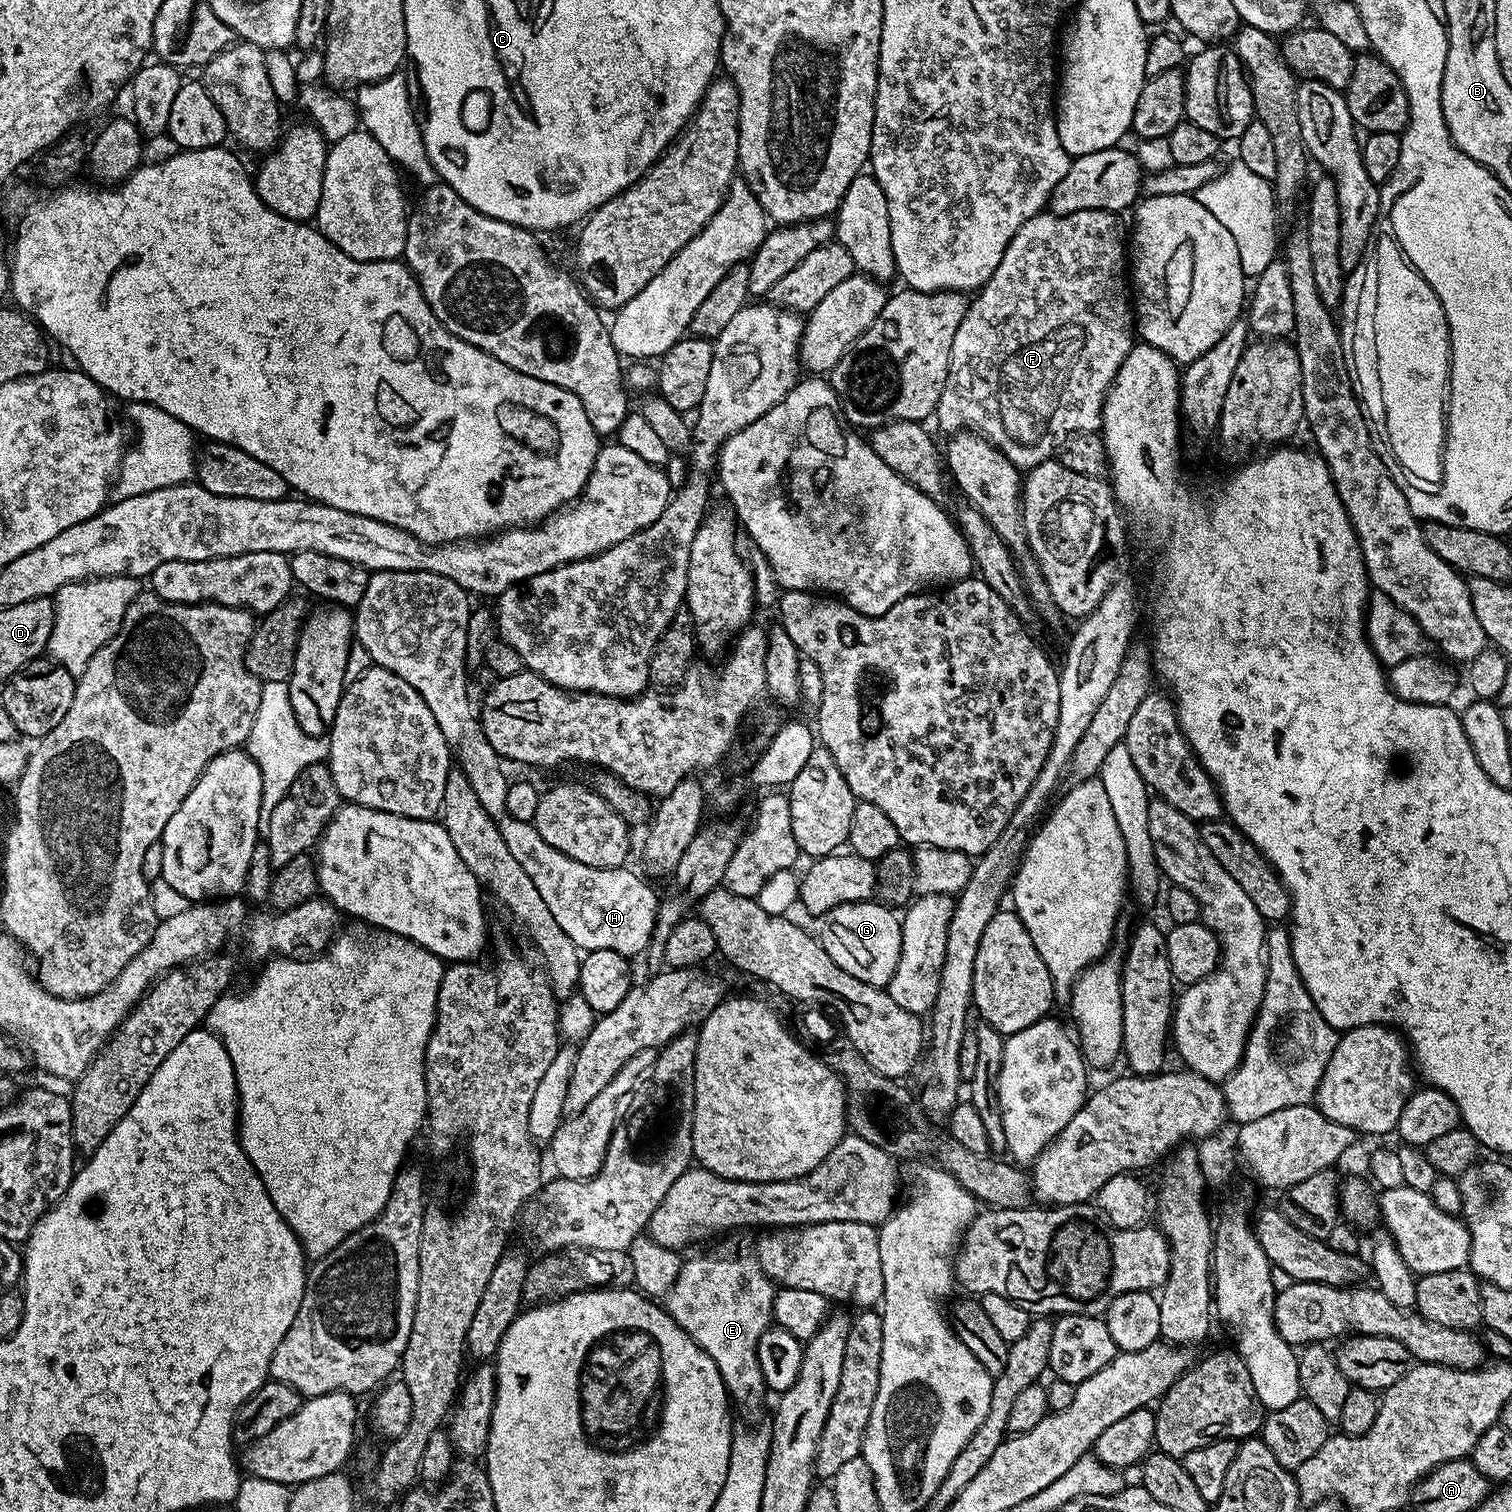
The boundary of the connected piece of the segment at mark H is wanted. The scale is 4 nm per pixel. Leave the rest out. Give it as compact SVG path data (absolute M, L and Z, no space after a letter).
M374 572L368 577L368 589L362 594L362 602L354 609L355 639L369 652L371 663L377 668L385 668L398 678L410 682L418 694L422 694L422 702L430 706L430 714L434 714L434 722L438 722L438 730L448 740L448 746L457 756L458 766L470 780L474 793L478 794L486 814L496 823L501 832L502 841L514 854L514 859L533 879L539 894L542 894L547 909L554 914L554 919L562 926L570 941L574 942L585 953L594 950L614 950L629 958L639 957L647 948L652 931L656 925L656 909L658 892L651 888L640 876L635 876L628 866L622 868L595 868L582 862L574 862L566 854L554 850L542 834L538 834L536 825L514 818L508 812L508 786L510 777L504 773L505 765L502 757L496 753L494 746L486 738L478 719L477 709L472 708L472 700L468 697L470 690L470 669L466 662L466 630L468 619L472 616L469 593L465 592L458 582L450 578L442 578L442 574L429 572Z

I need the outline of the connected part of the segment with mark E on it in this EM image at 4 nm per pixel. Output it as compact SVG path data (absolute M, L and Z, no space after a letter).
M696 1256L693 1260L685 1259L680 1266L678 1278L666 1290L663 1297L663 1307L667 1308L670 1318L682 1326L690 1338L718 1366L722 1374L724 1389L728 1392L733 1401L736 1400L745 1408L746 1411L752 1412L764 1400L766 1385L762 1378L762 1370L758 1366L758 1338L773 1323L772 1307L778 1288L771 1276L768 1276L760 1268L759 1260L744 1256Z

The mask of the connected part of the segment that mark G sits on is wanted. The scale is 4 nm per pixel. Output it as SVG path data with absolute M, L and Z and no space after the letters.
M872 900L840 904L828 911L828 925L825 926L824 933L819 933L818 939L826 954L830 954L830 958L834 958L834 962L838 962L846 974L854 974L854 978L862 978L862 982L884 988L898 966L902 950L901 917L892 912L895 911L889 905Z

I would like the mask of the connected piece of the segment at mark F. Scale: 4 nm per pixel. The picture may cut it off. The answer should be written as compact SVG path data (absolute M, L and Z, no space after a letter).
M1050 210L1030 218L1020 227L1018 234L1006 246L1002 254L1002 262L995 276L992 276L975 293L968 305L968 312L962 318L962 326L958 326L958 334L954 334L954 346L950 354L950 366L946 386L942 390L942 398L934 413L934 420L947 434L971 430L979 435L987 436L993 446L1014 465L1015 468L1027 470L1042 462L1053 459L1057 455L1062 442L1077 432L1094 432L1101 427L1104 418L1104 400L1108 396L1108 388L1114 382L1126 354L1134 347L1134 304L1130 299L1130 276L1126 271L1126 232L1121 217L1114 212L1098 210L1078 210L1074 214L1056 216Z

